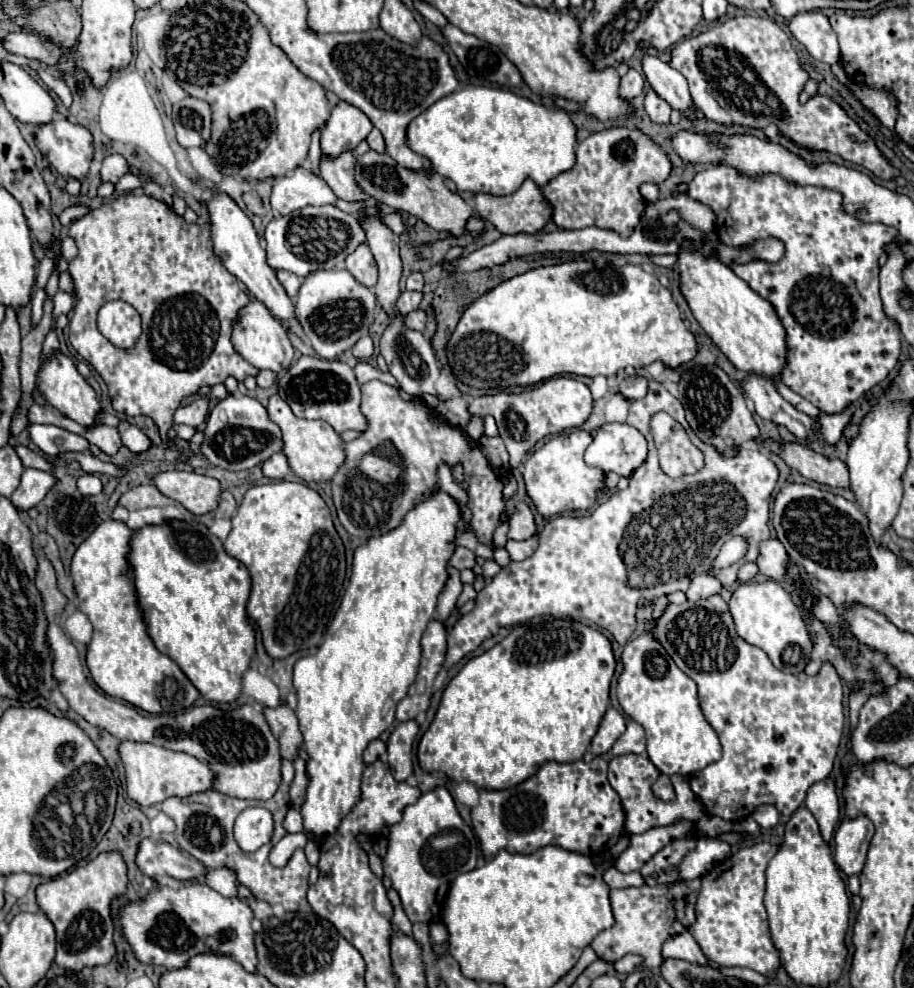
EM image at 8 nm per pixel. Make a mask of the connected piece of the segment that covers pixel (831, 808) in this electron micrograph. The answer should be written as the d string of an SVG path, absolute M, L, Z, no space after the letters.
M827 778L823 782L813 784L809 788L809 792L807 792L805 806L815 816L817 824L821 828L823 840L825 842L831 842L833 830L835 830L835 826L839 822L839 806L837 806L837 794L835 794L833 780Z

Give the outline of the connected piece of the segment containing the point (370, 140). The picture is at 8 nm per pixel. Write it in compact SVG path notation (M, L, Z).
M377 128L371 130L371 134L367 136L367 144L371 150L377 150L377 154L383 154L385 152L385 142L383 142L383 136Z

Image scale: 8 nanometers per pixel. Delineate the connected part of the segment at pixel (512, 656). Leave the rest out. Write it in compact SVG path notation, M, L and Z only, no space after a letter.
M535 618L515 626L485 654L471 658L443 692L439 710L419 742L419 764L427 772L445 772L453 782L471 782L485 790L505 790L531 778L545 762L575 762L587 752L609 708L615 656L607 636L569 618Z

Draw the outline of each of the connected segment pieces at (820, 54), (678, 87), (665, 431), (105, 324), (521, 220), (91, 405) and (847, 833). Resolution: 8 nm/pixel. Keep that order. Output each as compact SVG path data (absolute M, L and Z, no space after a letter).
M821 12L797 14L789 20L789 30L815 60L827 64L841 62L841 48L837 44L837 34L833 32L829 18L825 14Z
M645 56L643 58L643 72L647 76L647 82L655 90L655 94L669 102L673 110L677 110L687 120L703 120L705 116L697 106L693 106L693 98L689 94L689 86L685 82L685 76L677 70L673 70L669 64L659 60L657 56Z
M659 412L651 418L651 432L659 452L661 468L667 476L679 478L695 474L703 466L703 454L687 438L683 426L669 414Z
M123 300L107 302L97 315L99 331L119 348L131 348L141 334L141 318L133 306Z
M525 180L523 186L509 194L509 196L493 196L493 194L477 194L473 196L475 198L475 210L477 214L493 224L501 234L521 234L521 232L527 232L527 234L535 234L539 232L551 218L551 206L545 202L543 194L541 194L541 188L533 182L533 180Z
M57 352L55 356L49 358L49 362L41 364L39 372L37 372L37 390L45 394L47 402L51 406L55 406L59 412L63 412L65 416L69 416L71 420L75 420L77 424L91 428L97 420L97 416L103 412L103 404L97 398L97 392L91 388L91 384L77 372L75 364L61 352Z
M867 816L843 818L835 830L835 862L839 868L851 876L861 874L869 842L875 834L873 822Z

